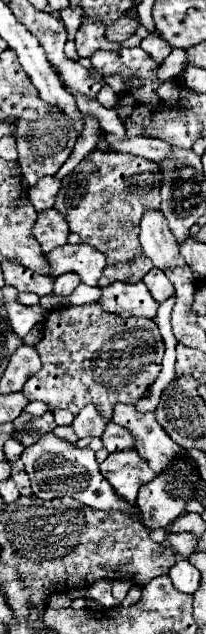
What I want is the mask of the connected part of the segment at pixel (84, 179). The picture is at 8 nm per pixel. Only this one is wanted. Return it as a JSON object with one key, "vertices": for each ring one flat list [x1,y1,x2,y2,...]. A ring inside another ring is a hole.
{"vertices":[[99,150,89,152,75,170,63,178,55,208,67,220,71,232,79,234,85,244,91,244,105,254,107,268,99,278,101,288,113,282,139,282,153,268,139,246,137,222,143,216,143,208,159,210,161,178,163,170,159,162,135,154,105,154]]}

